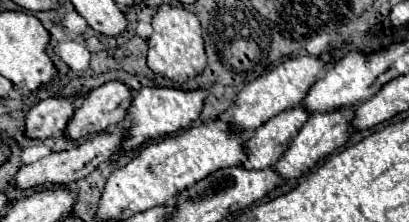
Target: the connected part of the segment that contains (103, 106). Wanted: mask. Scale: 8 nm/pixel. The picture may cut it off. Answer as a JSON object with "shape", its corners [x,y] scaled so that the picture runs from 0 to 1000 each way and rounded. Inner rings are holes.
{"shape":[[[289,356],[259,365],[254,383],[225,401],[171,536],[161,608],[171,626],[196,626],[220,599],[254,590],[264,563],[303,554],[313,482],[323,473],[318,437],[323,401]]]}

